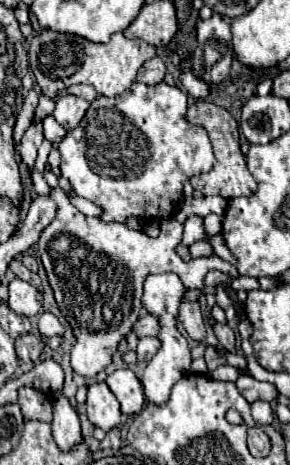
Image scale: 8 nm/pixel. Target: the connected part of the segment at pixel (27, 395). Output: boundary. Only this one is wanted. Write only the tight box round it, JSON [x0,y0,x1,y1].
[17,387,51,421]

